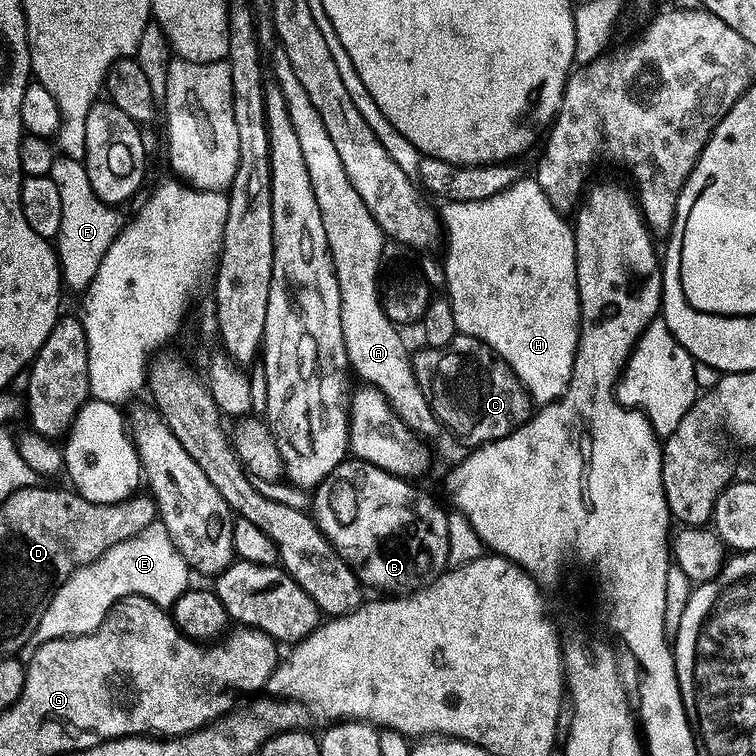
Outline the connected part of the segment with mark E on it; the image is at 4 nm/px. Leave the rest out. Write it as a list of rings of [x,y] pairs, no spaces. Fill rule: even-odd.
[[[156,521],[146,530],[128,540],[120,541],[98,562],[76,571],[65,582],[50,602],[38,630],[34,630],[32,644],[39,646],[55,640],[69,640],[75,636],[89,636],[102,626],[113,606],[139,598],[155,602],[159,607],[171,609],[191,587],[192,570],[181,557],[165,526]]]

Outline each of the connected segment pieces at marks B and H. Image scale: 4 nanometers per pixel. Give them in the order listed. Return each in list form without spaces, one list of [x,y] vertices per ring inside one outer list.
[[[349,458],[344,463],[337,466],[334,474],[327,476],[323,482],[314,489],[316,496],[316,512],[314,511],[314,519],[320,525],[320,531],[324,537],[332,543],[337,554],[349,564],[354,570],[354,574],[359,578],[365,589],[377,588],[377,593],[380,594],[411,594],[420,591],[421,588],[428,587],[429,584],[435,584],[439,576],[444,575],[449,571],[450,561],[452,558],[452,549],[454,541],[452,541],[452,528],[448,525],[448,516],[440,509],[440,504],[432,496],[427,496],[424,492],[419,492],[416,488],[411,488],[407,479],[391,476],[388,472],[383,472],[382,469],[376,468],[372,464],[365,464],[363,460]]]
[[[522,178],[514,186],[510,186],[510,190],[506,190],[502,194],[498,194],[494,198],[490,198],[486,202],[470,202],[469,204],[449,204],[445,203],[442,208],[442,232],[446,237],[446,244],[448,240],[448,257],[443,257],[442,263],[444,265],[444,273],[448,279],[448,286],[446,289],[446,296],[452,303],[454,312],[454,319],[457,322],[457,330],[461,336],[469,336],[470,338],[478,338],[486,345],[491,352],[496,353],[499,359],[510,366],[510,370],[515,374],[523,388],[528,390],[529,396],[537,405],[544,406],[554,400],[559,400],[563,396],[564,391],[568,389],[568,384],[572,380],[572,371],[574,370],[574,362],[576,361],[576,351],[580,345],[580,295],[578,294],[578,270],[576,269],[576,234],[571,223],[566,221],[565,213],[559,212],[556,207],[550,202],[550,198],[546,198],[546,194],[542,190],[542,186],[534,178]]]

